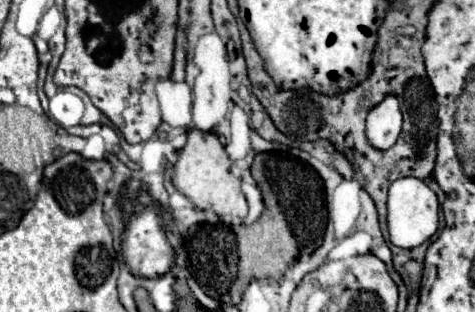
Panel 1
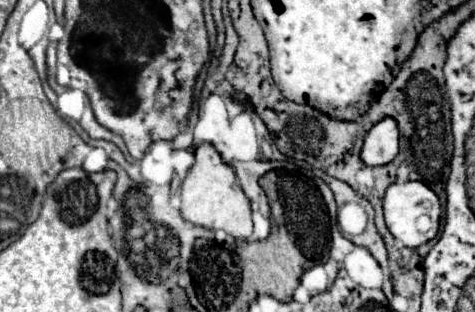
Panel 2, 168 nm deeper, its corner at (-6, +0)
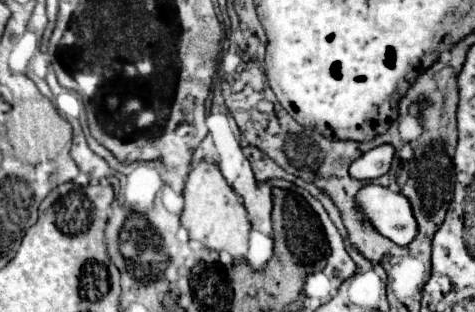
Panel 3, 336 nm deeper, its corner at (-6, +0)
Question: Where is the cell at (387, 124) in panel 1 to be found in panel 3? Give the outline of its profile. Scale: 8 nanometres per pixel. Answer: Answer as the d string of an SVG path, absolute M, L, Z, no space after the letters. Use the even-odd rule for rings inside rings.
M383 143L365 155L361 155L357 161L351 163L349 173L353 179L375 179L381 177L389 171L391 161L393 161L393 145Z

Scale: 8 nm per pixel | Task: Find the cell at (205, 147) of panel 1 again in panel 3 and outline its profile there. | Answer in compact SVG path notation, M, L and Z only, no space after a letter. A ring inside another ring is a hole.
M201 161L191 169L183 189L185 207L181 223L189 231L191 239L201 241L213 251L229 251L237 259L245 259L249 245L249 219L241 197L229 187L219 167L213 161Z

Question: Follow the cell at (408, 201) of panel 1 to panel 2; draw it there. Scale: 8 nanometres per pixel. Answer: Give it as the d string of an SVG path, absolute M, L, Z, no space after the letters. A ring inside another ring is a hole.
M407 181L407 183L393 183L387 187L383 195L383 215L387 229L395 239L399 239L405 247L417 249L419 245L427 243L437 235L439 229L439 215L441 205L437 195L419 181Z

